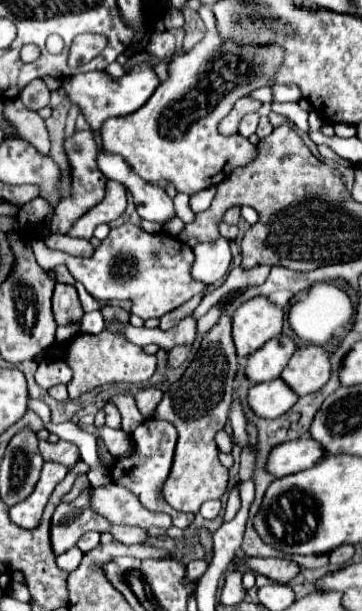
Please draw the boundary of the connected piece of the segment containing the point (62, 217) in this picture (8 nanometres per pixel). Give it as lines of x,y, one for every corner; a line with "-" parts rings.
91,130
75,132
71,138
67,138
65,140
65,154
69,158
71,192
67,198
61,198
59,204
55,206
55,214
51,220
51,232
55,232
55,234
67,234
71,230
73,222
77,222
77,218
81,218
87,210
91,210
93,206
97,206
97,202
101,202
105,198
107,178
103,178
103,172
97,166
97,144
95,144
93,132

